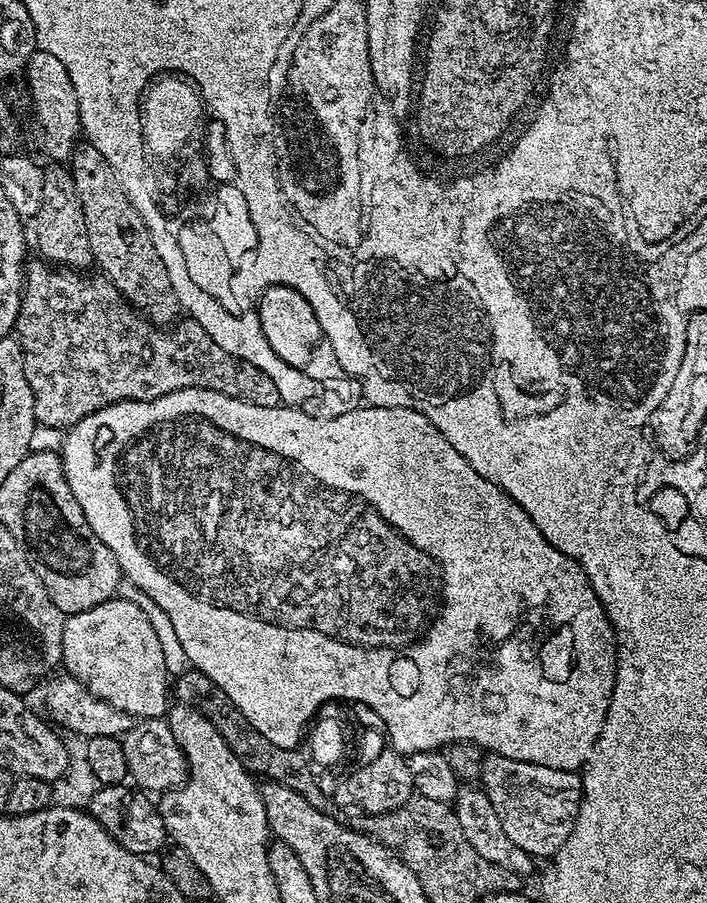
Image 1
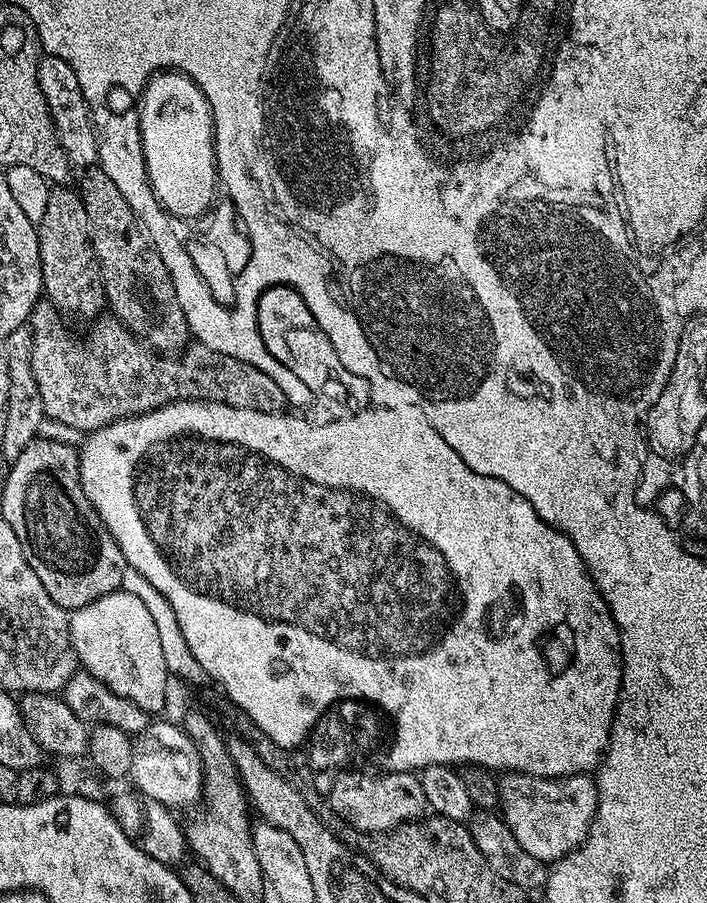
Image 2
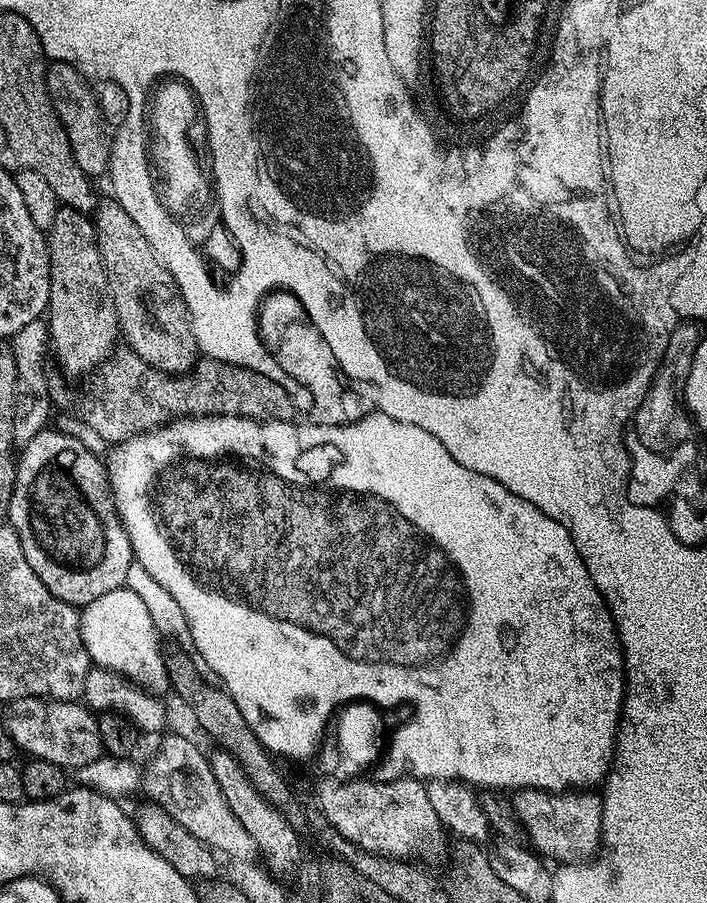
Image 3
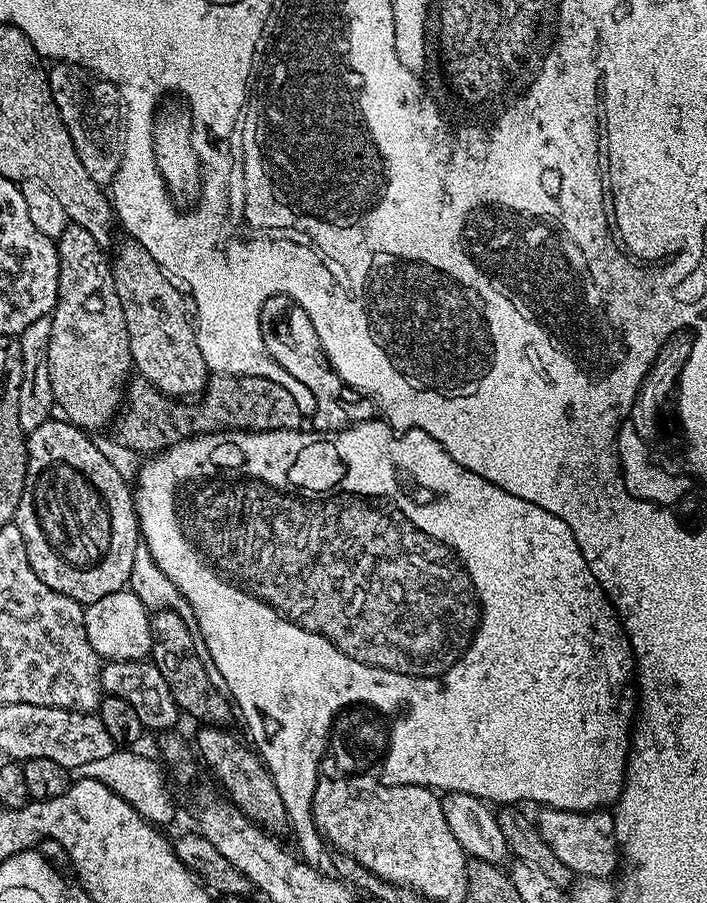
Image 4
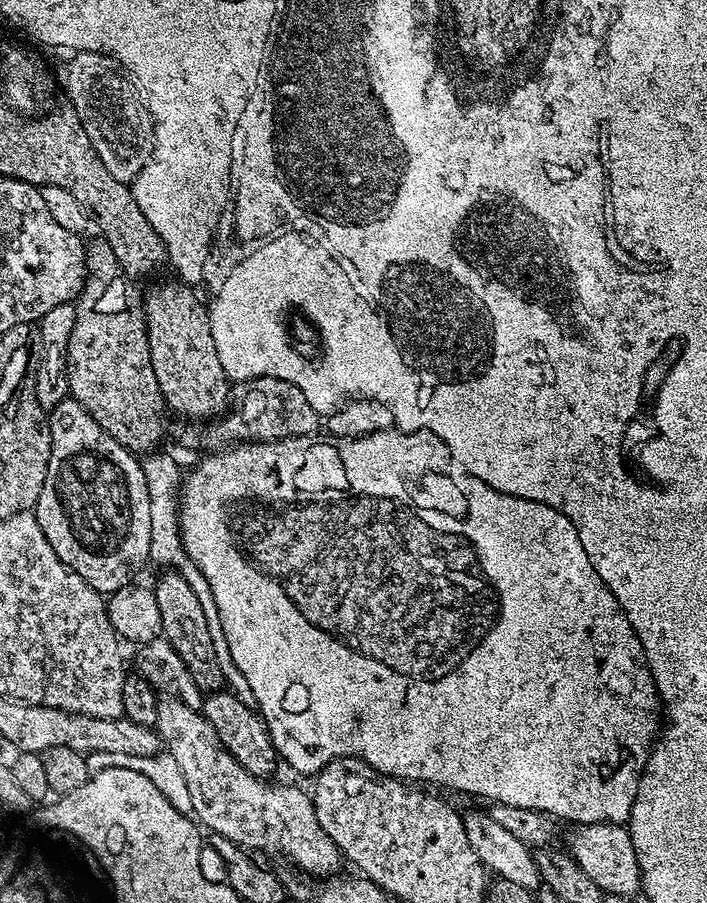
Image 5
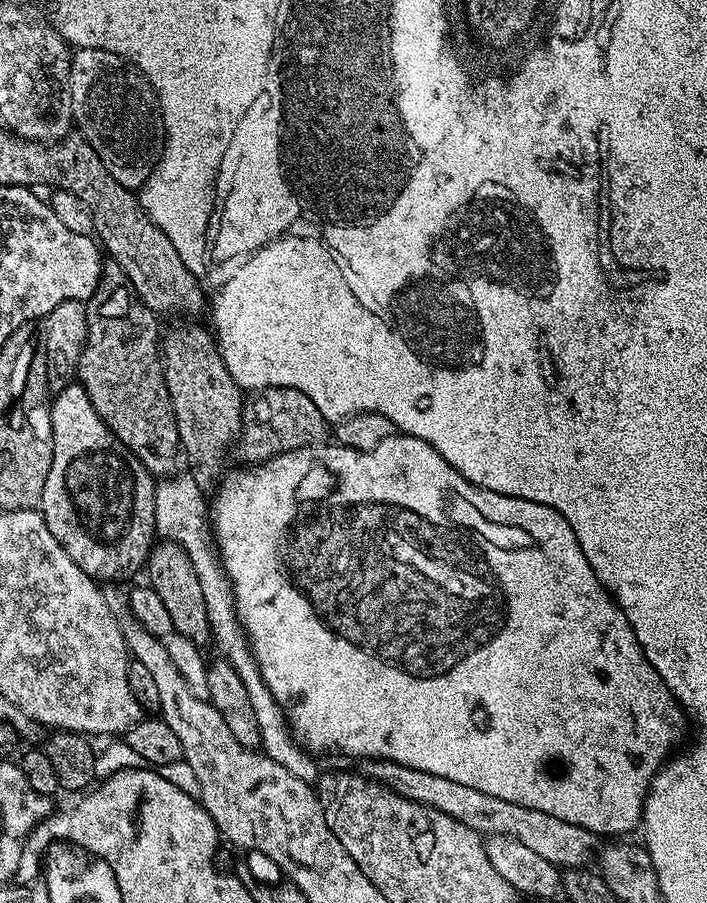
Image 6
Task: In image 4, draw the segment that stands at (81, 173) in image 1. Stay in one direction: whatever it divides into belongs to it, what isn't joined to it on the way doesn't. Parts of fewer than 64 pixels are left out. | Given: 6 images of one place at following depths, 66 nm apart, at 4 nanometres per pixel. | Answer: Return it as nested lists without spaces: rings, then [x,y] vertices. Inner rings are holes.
[[[128,238],[125,241],[117,250],[116,260],[114,256],[111,265],[116,293],[122,302],[122,314],[126,318],[135,371],[140,371],[139,375],[143,379],[169,398],[195,397],[203,393],[210,369],[206,366],[202,350],[198,350],[189,297],[136,240]]]

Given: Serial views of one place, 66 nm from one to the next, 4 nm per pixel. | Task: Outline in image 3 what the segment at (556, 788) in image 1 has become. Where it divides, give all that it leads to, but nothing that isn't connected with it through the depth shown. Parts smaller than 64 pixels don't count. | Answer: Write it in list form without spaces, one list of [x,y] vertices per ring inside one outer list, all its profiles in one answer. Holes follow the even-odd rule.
[[[521,788],[510,801],[526,840],[528,836],[527,843],[541,857],[560,864],[579,864],[591,861],[602,848],[604,805],[601,797],[594,793],[592,790],[569,790],[561,794],[544,792],[541,788]]]

